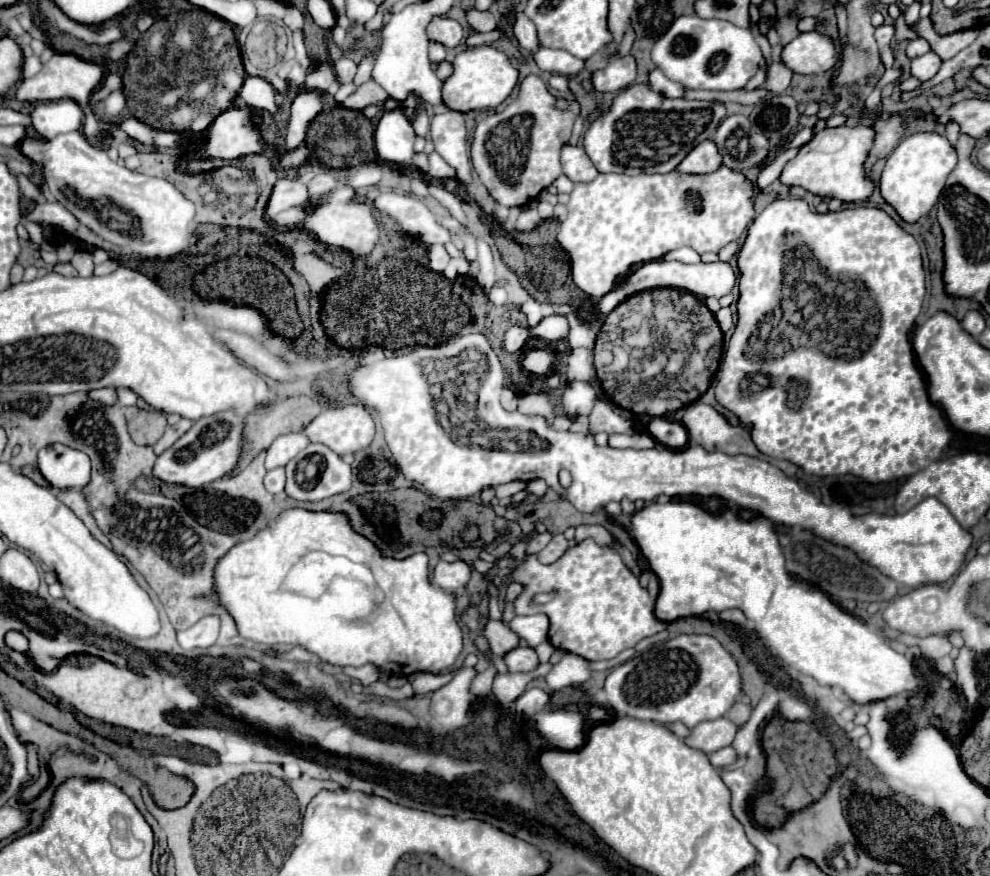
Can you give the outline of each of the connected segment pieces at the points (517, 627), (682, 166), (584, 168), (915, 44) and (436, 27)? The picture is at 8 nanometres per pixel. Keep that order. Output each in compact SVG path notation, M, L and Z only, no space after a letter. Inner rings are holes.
M527 615L527 617L513 617L509 623L511 631L519 635L521 641L525 641L529 647L537 647L547 639L549 619L545 615Z
M705 141L699 143L697 147L693 147L693 151L689 151L689 155L677 165L675 171L679 173L691 173L691 175L703 175L703 173L711 173L721 165L721 157L717 153L717 147L713 141Z
M565 143L565 147L561 149L561 165L563 173L575 183L591 183L597 177L597 169L593 167L581 145L575 147L571 143Z
M917 37L915 41L911 41L911 43L907 45L907 57L909 57L909 59L915 59L915 57L919 57L919 55L925 55L929 49L931 49L929 43L927 43L923 37Z
M435 17L427 27L427 35L445 47L457 47L461 43L461 25L449 17Z

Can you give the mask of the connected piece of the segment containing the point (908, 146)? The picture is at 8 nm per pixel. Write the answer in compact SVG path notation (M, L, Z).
M915 133L899 141L893 153L887 157L885 169L879 179L881 197L899 213L905 223L917 223L937 203L939 193L945 187L949 173L957 165L957 153L949 141L937 133Z

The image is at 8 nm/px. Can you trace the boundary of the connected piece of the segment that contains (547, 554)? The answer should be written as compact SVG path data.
M559 533L547 543L547 547L543 551L539 551L539 561L541 563L553 563L567 551L567 547L569 547L569 541L565 539L563 533Z

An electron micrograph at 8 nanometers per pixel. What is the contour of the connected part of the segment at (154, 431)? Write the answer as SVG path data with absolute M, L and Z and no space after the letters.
M127 407L127 431L137 445L155 445L167 429L167 419L161 413L145 411L141 407Z

